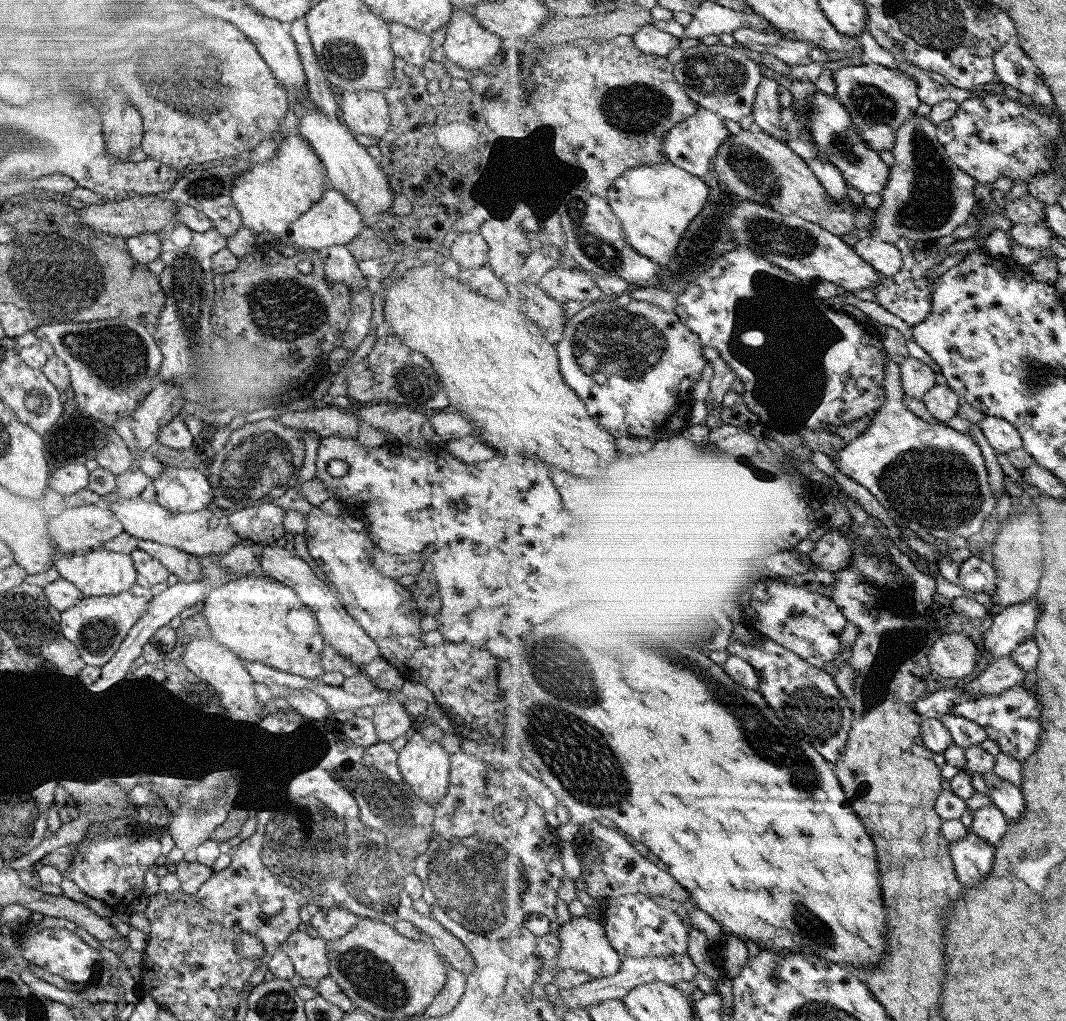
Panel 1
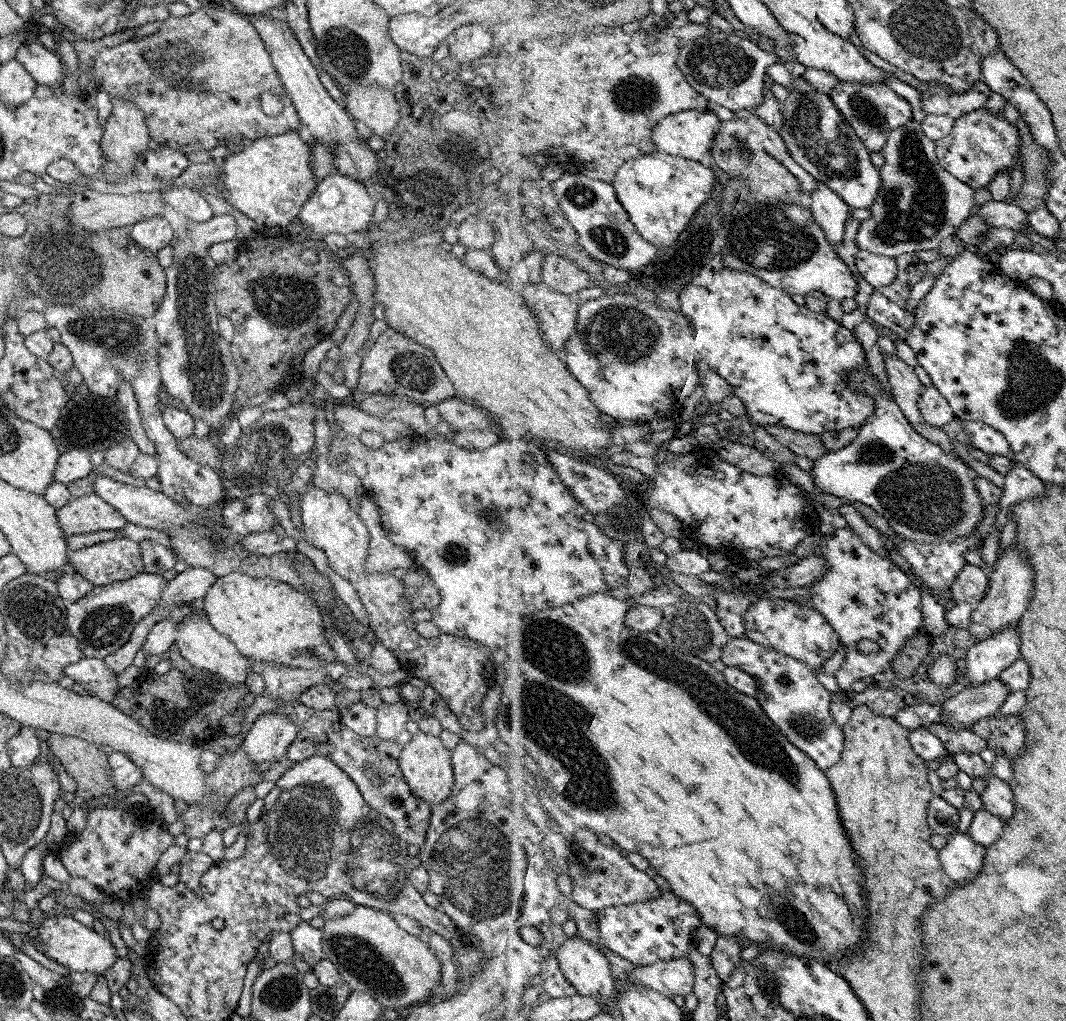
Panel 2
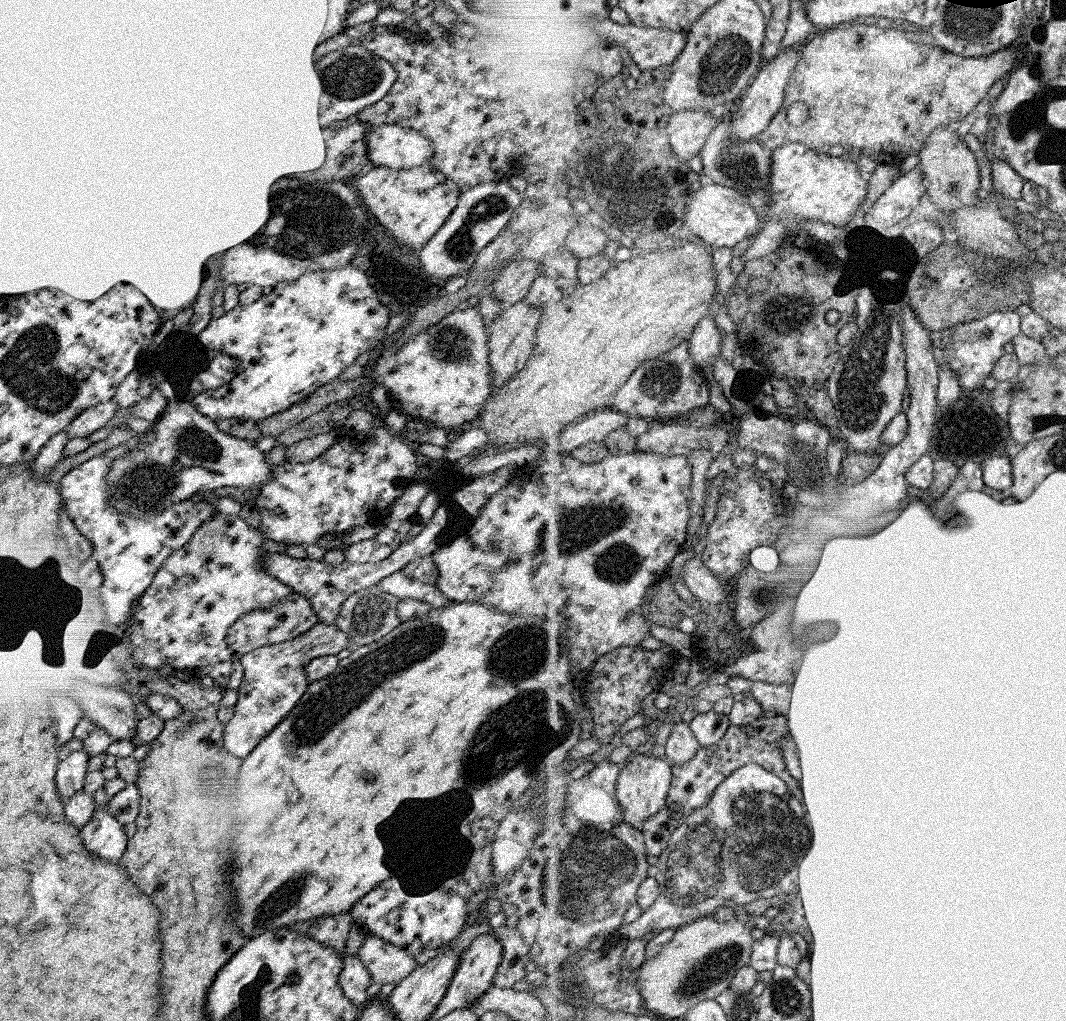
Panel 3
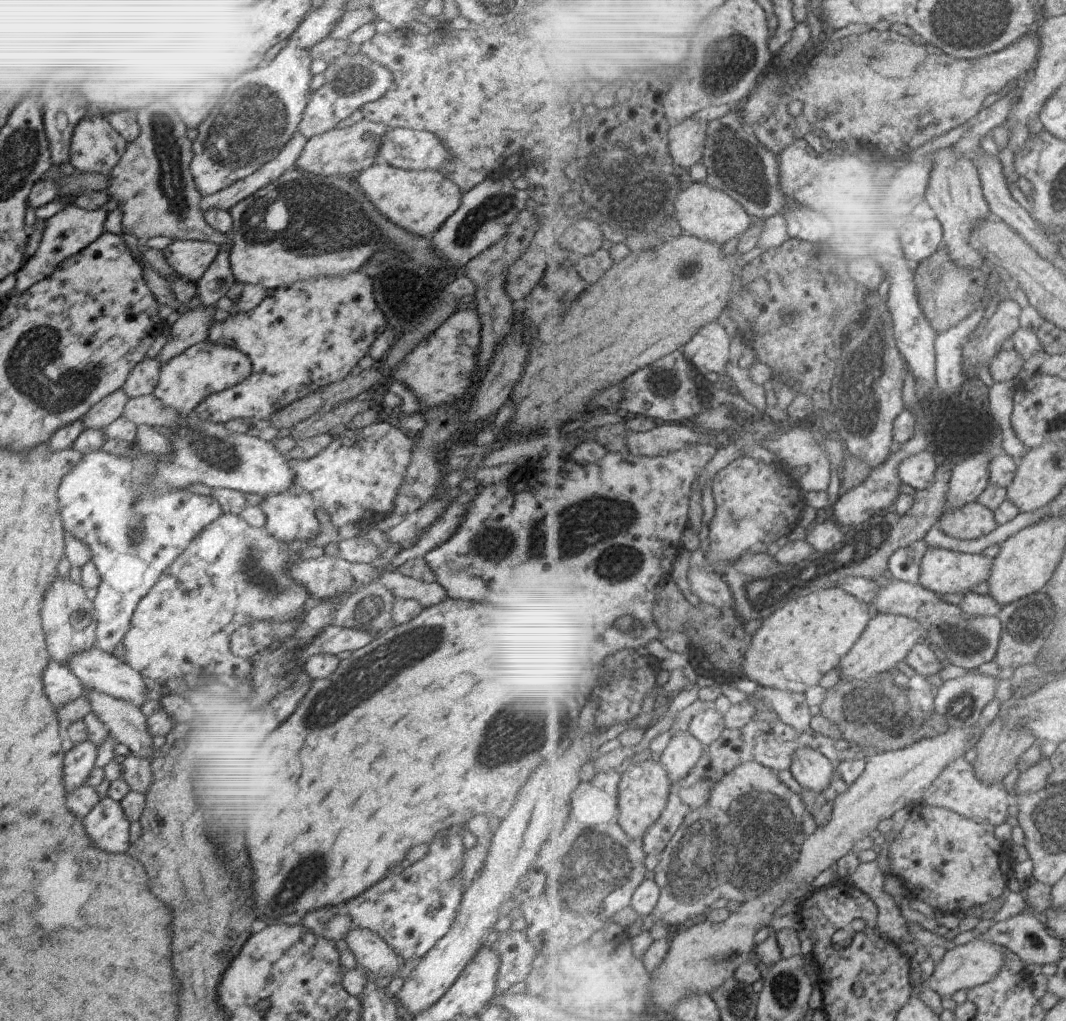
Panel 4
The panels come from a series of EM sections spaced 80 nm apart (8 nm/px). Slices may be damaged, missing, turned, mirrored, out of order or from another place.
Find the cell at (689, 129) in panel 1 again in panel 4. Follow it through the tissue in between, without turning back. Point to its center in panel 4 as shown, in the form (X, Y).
(404, 148)

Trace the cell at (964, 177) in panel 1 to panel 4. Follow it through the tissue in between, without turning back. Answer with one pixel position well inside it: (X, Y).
(152, 183)

